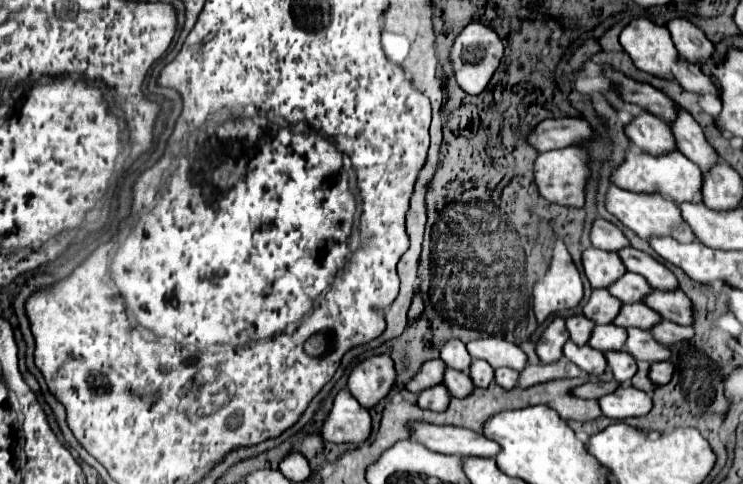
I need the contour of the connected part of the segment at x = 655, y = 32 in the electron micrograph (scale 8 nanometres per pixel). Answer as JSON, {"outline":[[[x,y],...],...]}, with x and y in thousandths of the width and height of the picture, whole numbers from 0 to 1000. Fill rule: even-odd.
{"outline":[[[855,37],[849,41],[838,62],[836,62],[836,95],[838,103],[852,120],[855,136],[860,145],[868,145],[879,157],[887,157],[887,161],[900,161],[906,165],[906,132],[911,124],[911,103],[906,95],[906,83],[903,83],[903,70],[895,54],[884,54],[879,41],[873,37]]]}

